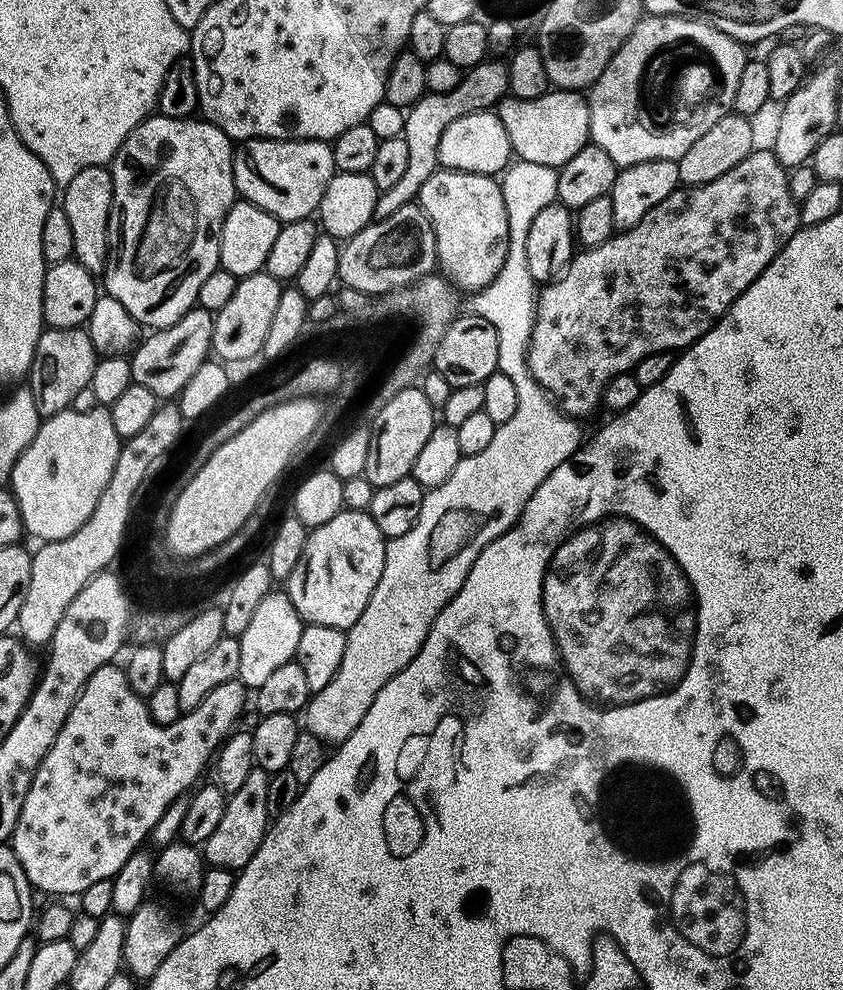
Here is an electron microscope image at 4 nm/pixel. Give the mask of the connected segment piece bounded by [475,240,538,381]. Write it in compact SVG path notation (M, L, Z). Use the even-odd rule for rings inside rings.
M508 240L506 262L491 287L477 293L475 311L488 318L494 326L498 340L497 371L506 374L510 381L514 374L522 378L532 378L528 368L527 352L533 323L536 321L537 295L536 281L530 274L530 266L527 265L526 240L522 240L520 248L514 248L513 240Z

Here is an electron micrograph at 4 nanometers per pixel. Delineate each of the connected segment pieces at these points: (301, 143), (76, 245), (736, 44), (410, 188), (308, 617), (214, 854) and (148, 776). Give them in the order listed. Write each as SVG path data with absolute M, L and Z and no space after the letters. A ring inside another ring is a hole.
M246 140L235 149L233 154L233 182L236 184L237 193L254 206L274 214L282 222L309 219L319 209L322 202L322 194L326 194L326 186L331 182L336 173L332 145L327 140Z
M95 164L78 170L78 174L74 174L74 178L62 188L62 207L73 235L72 256L91 274L103 273L104 264L110 257L107 224L110 222L113 187L109 169Z
M645 15L636 29L629 34L626 42L610 58L606 70L598 77L587 93L589 106L589 137L591 143L600 147L616 163L617 169L626 166L634 166L638 162L650 162L651 160L675 160L677 162L694 146L697 138L702 138L718 118L728 115L733 111L735 102L735 91L738 90L738 82L742 75L746 55L744 55L745 45L733 36L727 36L722 30L714 26L705 24L698 20L698 46L706 50L706 56L714 56L716 62L720 64L726 84L724 88L716 94L694 94L694 92L676 92L676 100L670 100L670 112L684 110L688 112L688 124L676 126L672 122L648 122L642 118L642 110L638 108L638 98L640 94L640 80L642 80L642 64L646 58L654 52L660 50L664 44L666 36L666 26L670 22L670 16Z
M487 59L469 69L453 91L425 93L422 99L407 109L406 118L404 120L403 117L402 120L402 135L409 149L409 162L397 185L392 186L388 192L381 193L378 202L375 203L376 215L389 216L394 210L411 203L419 195L422 184L438 170L438 146L441 144L441 136L446 126L466 113L493 109L509 93L508 73L509 67L503 61Z
M341 510L330 522L311 529L302 558L286 581L286 594L300 619L305 624L352 628L362 618L362 610L366 610L366 602L370 602L370 594L382 578L385 543L385 536L366 510Z
M254 766L245 784L225 799L222 822L218 822L218 830L214 830L214 834L210 834L210 838L206 838L206 842L202 845L202 860L205 865L239 870L254 856L270 827L266 806L266 793L270 787L269 775L266 770Z
M113 662L94 670L94 674L86 682L84 689L80 691L80 697L74 702L70 714L58 734L58 738L54 738L50 750L44 756L44 759L40 761L38 770L32 779L30 790L22 802L18 822L12 831L10 847L16 853L18 862L33 889L40 891L41 888L44 892L53 892L56 895L53 897L56 898L68 898L64 896L73 895L72 897L75 897L77 894L85 892L94 882L112 880L116 873L122 869L127 859L130 858L132 852L135 852L151 837L153 826L165 816L170 805L177 798L185 795L201 779L199 776L203 774L204 767L207 764L209 767L213 763L220 745L228 739L230 733L237 727L236 719L239 718L240 711L244 708L244 695L246 695L246 689L239 679L222 682L222 686L218 686L218 690L210 690L210 694L206 694L204 701L194 710L181 714L174 722L159 724L150 718L147 703L138 694L134 694L130 690L124 669L119 663Z

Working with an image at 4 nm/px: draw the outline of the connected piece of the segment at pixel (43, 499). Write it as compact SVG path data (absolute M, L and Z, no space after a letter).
M92 406L89 412L65 410L47 417L36 431L36 437L12 468L10 491L16 498L20 522L25 533L37 536L40 542L66 539L74 535L98 506L103 491L111 480L118 462L122 437L115 429L111 411L104 406Z

